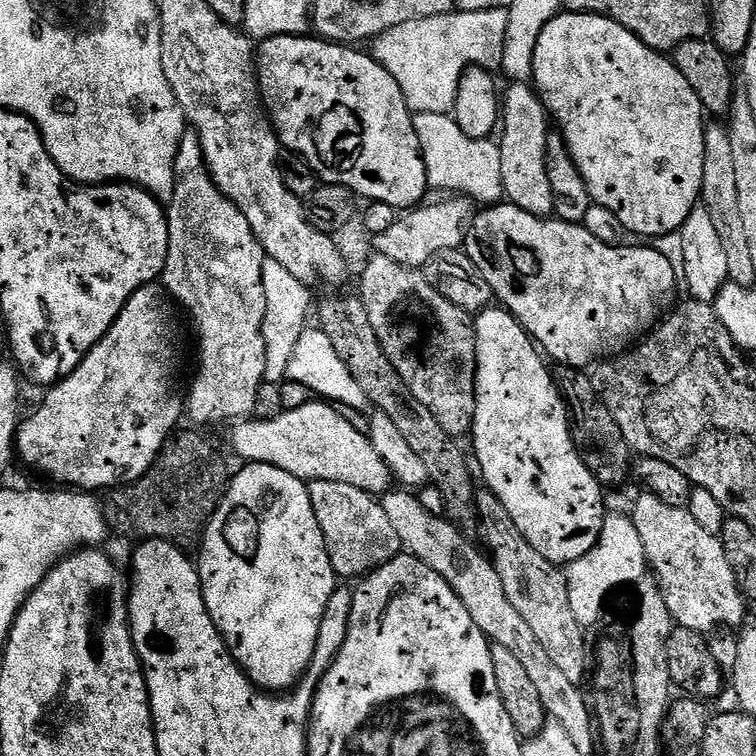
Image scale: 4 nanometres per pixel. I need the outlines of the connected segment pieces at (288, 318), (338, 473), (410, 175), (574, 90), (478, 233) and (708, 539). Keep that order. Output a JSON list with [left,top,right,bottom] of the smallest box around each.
[[262,257,311,385],[232,402,393,494],[254,34,430,210],[531,11,706,238],[463,202,678,370],[630,493,744,634]]

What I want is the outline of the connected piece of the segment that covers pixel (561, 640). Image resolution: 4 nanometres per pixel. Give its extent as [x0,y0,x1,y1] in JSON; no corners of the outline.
[476,490,590,686]

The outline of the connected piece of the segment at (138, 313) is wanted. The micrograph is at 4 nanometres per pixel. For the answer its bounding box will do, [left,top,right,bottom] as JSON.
[15,282,186,494]

